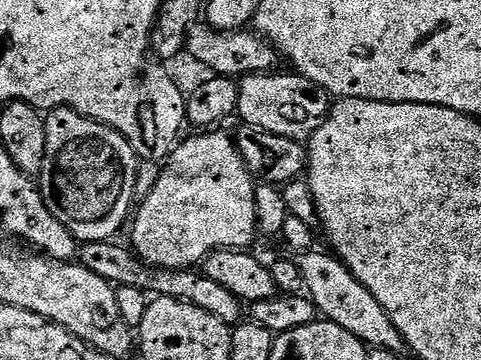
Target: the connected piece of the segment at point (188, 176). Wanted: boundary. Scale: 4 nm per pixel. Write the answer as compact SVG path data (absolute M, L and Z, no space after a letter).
M197 132L194 138L186 137L162 165L161 179L155 188L144 195L145 202L136 207L132 219L132 249L148 266L163 270L187 270L197 268L217 250L240 250L249 248L253 237L258 237L257 186L237 150L236 141L221 132Z

